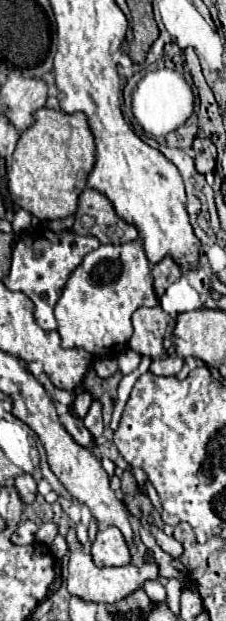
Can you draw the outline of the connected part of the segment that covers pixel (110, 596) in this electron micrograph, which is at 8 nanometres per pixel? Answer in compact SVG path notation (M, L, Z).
M70 530L66 534L66 542L70 548L70 562L68 562L68 592L72 596L78 596L86 602L106 602L106 604L114 604L120 602L122 598L130 596L134 590L144 586L144 580L154 580L158 578L158 566L156 563L144 563L140 568L136 568L134 564L128 566L120 566L120 568L98 568L92 560L90 552L84 552L82 544L76 538L76 532Z

